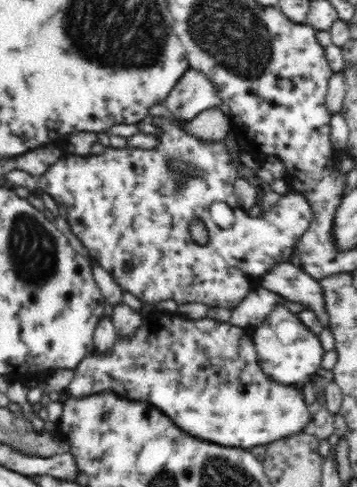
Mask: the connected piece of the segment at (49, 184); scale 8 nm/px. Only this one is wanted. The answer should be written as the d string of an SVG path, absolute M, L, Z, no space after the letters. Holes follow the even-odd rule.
M152 116L153 125L161 127L163 132L157 135L157 148L153 150L143 150L142 148L116 148L114 150L107 149L102 153L90 153L85 155L75 155L71 153L64 153L60 159L51 165L42 175L38 177L39 191L49 194L55 202L59 205L65 204L68 210L67 221L70 229L79 238L83 246L90 252L91 257L99 262L101 268L107 270L115 282L127 292L131 292L133 296L136 296L140 301L147 302L149 304L157 305L158 302L163 300L175 300L180 304L187 304L187 302L199 302L199 304L206 304L208 307L218 306L226 308L228 311L237 308L241 304L242 300L245 300L246 293L249 293L252 287L259 287L261 276L270 272L280 262L291 262L291 256L293 256L293 250L295 250L295 244L297 240L307 232L309 224L312 222L313 211L308 200L299 192L290 190L287 194L281 196L280 202L273 204L268 211L264 211L259 216L249 216L245 210L238 206L237 196L234 193L234 184L239 179L238 169L235 167L235 155L223 140L219 142L201 142L195 139L193 135L189 135L185 129L183 129L183 123L181 120L177 121L174 116ZM215 201L221 201L227 203L233 210L235 215L235 222L229 226L229 228L221 228L211 218L210 204ZM193 218L199 218L205 223L205 227L208 230L209 239L204 245L196 243L191 238L189 232L189 224Z

